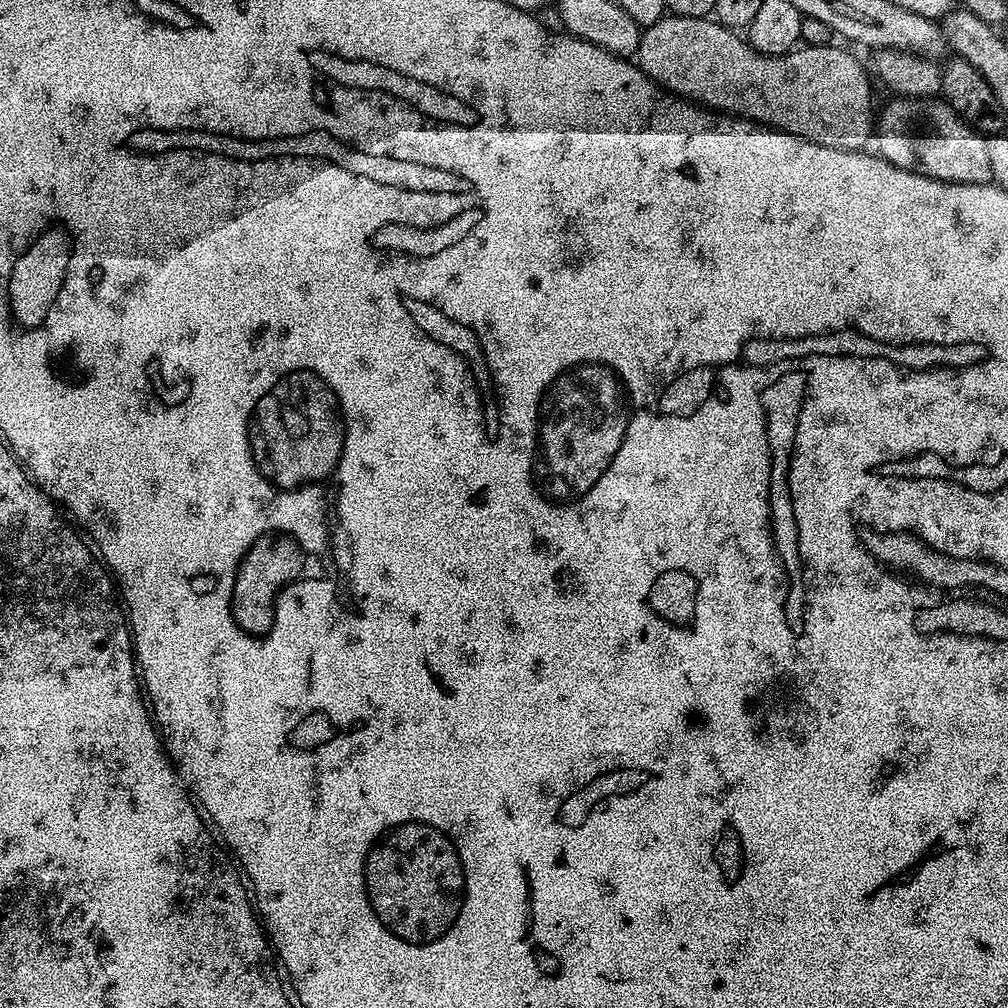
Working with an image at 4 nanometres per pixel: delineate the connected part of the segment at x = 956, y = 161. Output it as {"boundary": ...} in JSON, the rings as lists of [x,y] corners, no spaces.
{"boundary":[[[919,96],[892,98],[881,112],[879,109],[878,127],[874,136],[877,141],[880,139],[879,155],[899,168],[906,168],[935,180],[945,180],[947,184],[986,184],[992,179],[985,137],[965,124],[943,99]]]}

